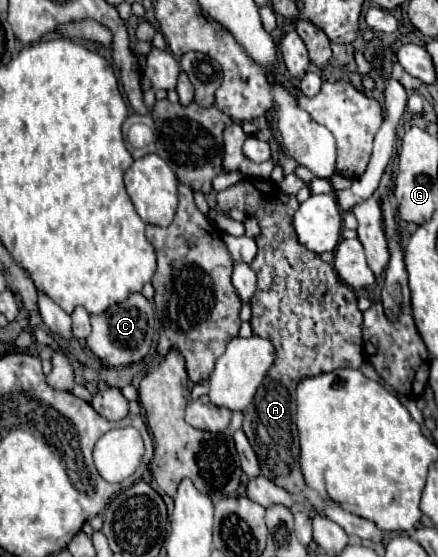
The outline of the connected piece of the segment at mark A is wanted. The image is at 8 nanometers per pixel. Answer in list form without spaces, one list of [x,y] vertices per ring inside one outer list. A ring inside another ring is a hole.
[[[242,179],[234,183],[232,187],[220,191],[216,195],[216,203],[222,211],[230,209],[242,209],[250,217],[256,217],[260,225],[260,235],[256,237],[258,245],[258,255],[250,263],[250,267],[256,271],[256,293],[250,301],[252,305],[252,333],[256,337],[268,339],[274,349],[276,349],[276,359],[266,377],[262,379],[254,401],[248,405],[244,411],[244,425],[242,431],[246,433],[252,449],[258,455],[262,475],[276,483],[278,487],[286,489],[288,493],[302,493],[306,483],[302,479],[302,471],[298,465],[298,453],[300,447],[294,443],[296,439],[296,385],[300,377],[306,375],[318,375],[326,373],[338,367],[350,367],[358,369],[364,363],[364,353],[362,353],[362,311],[358,309],[356,295],[348,285],[344,285],[334,271],[330,263],[324,263],[316,253],[310,253],[304,249],[298,239],[296,231],[292,229],[292,215],[298,209],[298,201],[294,195],[282,193],[274,183],[270,181],[258,181],[258,179]]]

